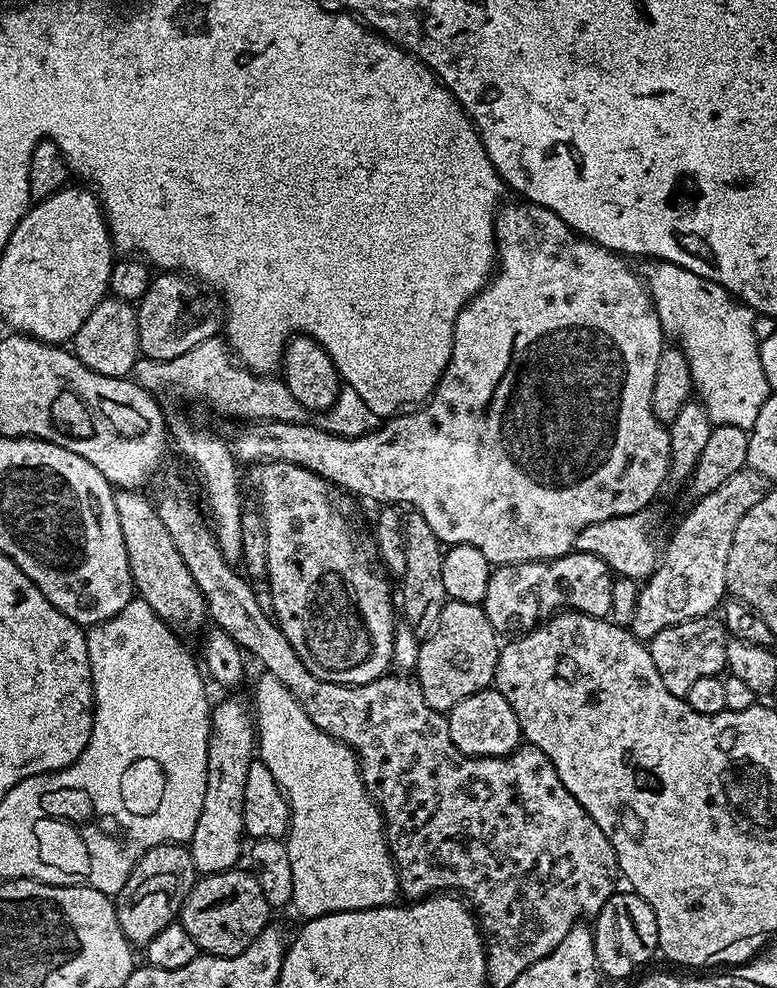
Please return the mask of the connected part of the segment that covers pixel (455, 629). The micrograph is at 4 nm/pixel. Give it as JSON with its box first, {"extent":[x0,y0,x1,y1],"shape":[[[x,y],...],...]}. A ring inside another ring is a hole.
{"extent":[414,600,501,713],"shape":[[[449,600],[444,605],[442,614],[438,618],[438,626],[432,631],[431,636],[420,640],[414,679],[423,690],[423,700],[436,712],[447,713],[463,698],[484,691],[496,680],[496,667],[500,661],[501,647],[501,637],[490,622],[490,618],[486,618],[480,604]]]}

